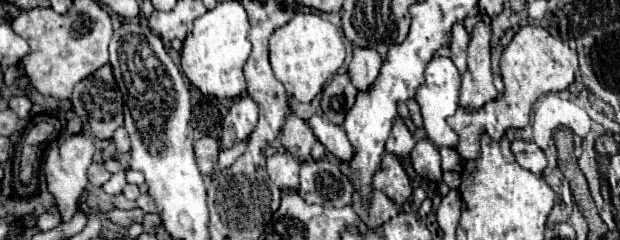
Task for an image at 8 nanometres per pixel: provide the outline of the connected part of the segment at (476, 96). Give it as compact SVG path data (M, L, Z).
M478 23L470 47L468 47L468 69L462 75L462 89L460 89L460 105L474 113L482 109L486 103L496 99L496 87L492 83L492 69L490 69L490 25Z

